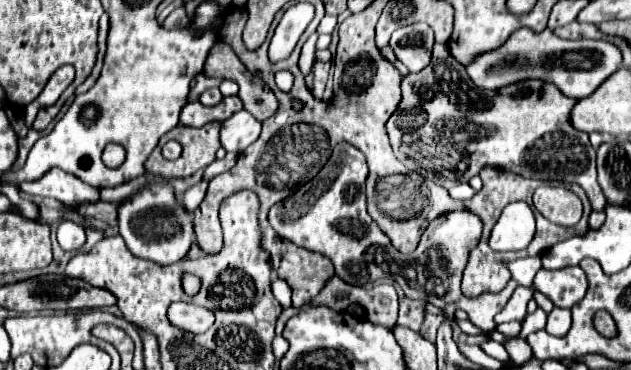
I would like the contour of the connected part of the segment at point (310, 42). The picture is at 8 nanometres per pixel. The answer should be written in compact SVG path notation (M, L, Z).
M312 34L306 40L304 48L302 48L302 54L300 54L300 62L298 64L300 64L300 70L302 70L304 76L312 70L312 58L314 58L314 52L316 52L316 42L318 42L318 34Z

